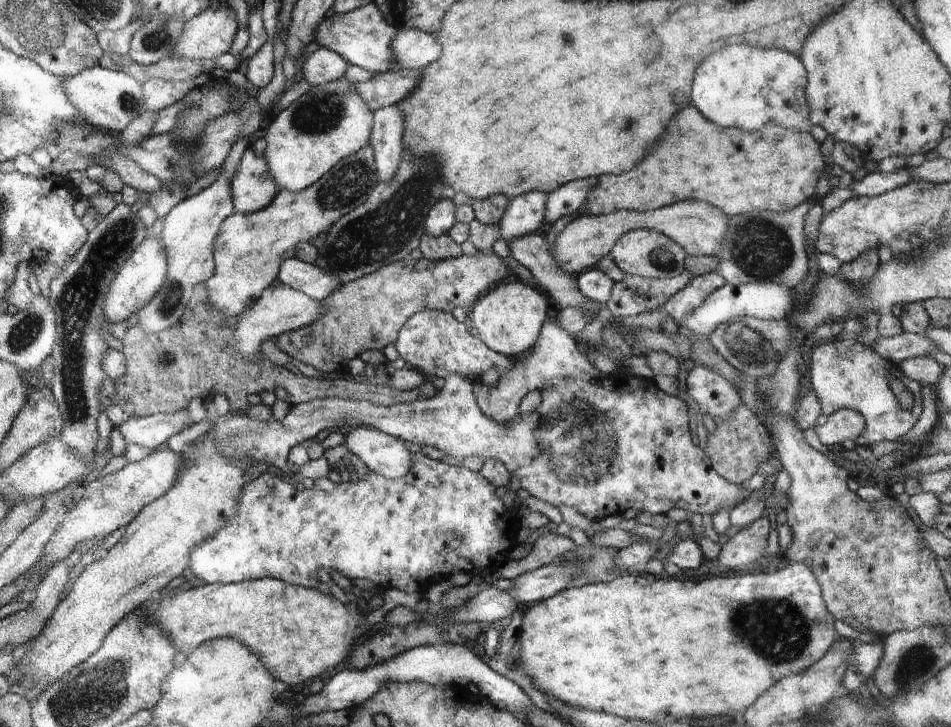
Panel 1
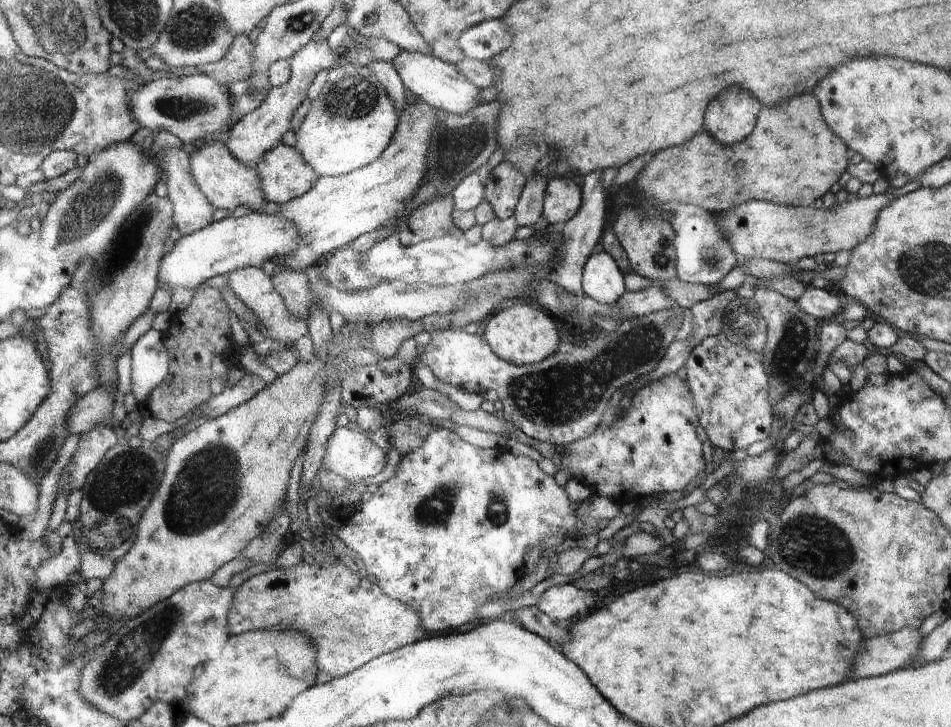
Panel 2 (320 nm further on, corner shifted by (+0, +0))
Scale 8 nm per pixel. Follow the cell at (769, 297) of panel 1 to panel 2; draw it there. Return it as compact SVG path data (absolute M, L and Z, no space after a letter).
M806 286L806 292L797 300L800 308L815 319L839 319L843 302L836 294L831 294L826 289Z

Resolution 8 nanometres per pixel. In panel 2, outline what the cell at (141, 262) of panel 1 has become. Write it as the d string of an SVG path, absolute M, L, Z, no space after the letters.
M252 211L240 218L228 217L214 221L202 230L181 237L175 242L174 249L163 256L163 263L159 266L159 287L170 288L173 292L177 288L197 288L210 278L223 281L231 272L241 268L262 268L266 260L278 262L282 257L294 251L300 241L298 229L288 219L283 219L278 215Z

